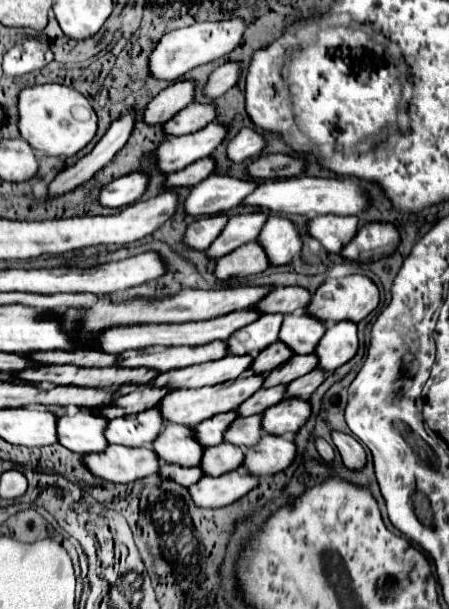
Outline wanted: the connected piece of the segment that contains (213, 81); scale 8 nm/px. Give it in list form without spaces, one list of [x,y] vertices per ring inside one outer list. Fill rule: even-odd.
[[[226,61],[224,65],[220,65],[212,75],[210,75],[210,81],[208,85],[202,89],[202,93],[206,97],[220,97],[222,93],[226,93],[228,89],[232,89],[238,81],[240,81],[240,75],[242,75],[242,63],[238,61]]]

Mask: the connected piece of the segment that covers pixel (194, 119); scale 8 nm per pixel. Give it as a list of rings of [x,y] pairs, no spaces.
[[[192,103],[184,111],[180,111],[176,117],[172,117],[164,125],[166,135],[186,135],[202,129],[204,125],[212,123],[216,119],[216,107],[214,105],[200,105]]]

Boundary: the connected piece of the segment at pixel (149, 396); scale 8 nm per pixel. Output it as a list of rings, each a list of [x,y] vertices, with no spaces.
[[[144,385],[138,391],[116,399],[116,403],[112,403],[112,407],[104,407],[98,411],[100,411],[100,415],[108,415],[108,419],[116,419],[120,415],[130,415],[130,413],[144,411],[148,407],[158,405],[170,391],[172,389],[168,389],[168,387],[154,387],[154,385],[146,387]]]

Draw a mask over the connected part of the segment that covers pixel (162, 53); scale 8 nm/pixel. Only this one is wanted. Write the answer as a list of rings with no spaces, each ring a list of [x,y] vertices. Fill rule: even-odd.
[[[232,17],[226,21],[216,21],[216,23],[196,23],[186,29],[176,29],[176,31],[164,35],[162,41],[156,45],[154,53],[150,55],[150,71],[158,79],[176,81],[190,69],[210,63],[214,59],[220,59],[220,57],[228,55],[230,51],[234,51],[242,41],[244,29],[246,29],[246,23],[244,23],[244,19],[238,19],[238,17]]]

